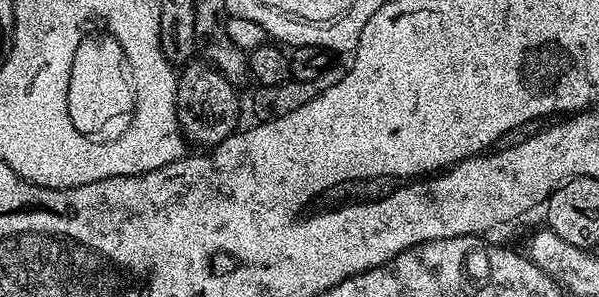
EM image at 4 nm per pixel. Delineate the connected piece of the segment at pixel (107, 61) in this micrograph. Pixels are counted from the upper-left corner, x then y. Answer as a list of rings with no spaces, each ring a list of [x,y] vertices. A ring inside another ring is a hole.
[[[81,32],[81,48],[77,50],[77,60],[73,66],[73,84],[71,84],[71,114],[79,128],[95,130],[105,118],[123,112],[129,106],[127,86],[139,86],[140,80],[123,80],[121,70],[127,70],[119,64],[119,58],[127,58],[127,48],[119,36],[111,32]]]

